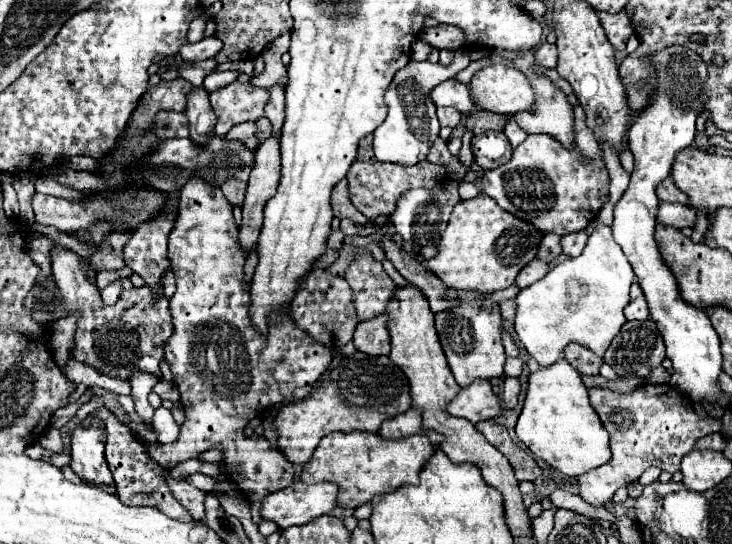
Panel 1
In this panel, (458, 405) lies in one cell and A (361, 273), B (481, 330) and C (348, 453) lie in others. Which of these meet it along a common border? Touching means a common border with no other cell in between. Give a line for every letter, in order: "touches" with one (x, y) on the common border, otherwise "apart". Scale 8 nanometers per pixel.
A: apart
B: touches (474, 381)
C: apart

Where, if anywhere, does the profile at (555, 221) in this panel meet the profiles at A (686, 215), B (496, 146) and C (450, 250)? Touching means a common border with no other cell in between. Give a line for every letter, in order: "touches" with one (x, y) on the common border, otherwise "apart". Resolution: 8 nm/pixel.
A: apart
B: touches (503, 164)
C: touches (512, 213)

